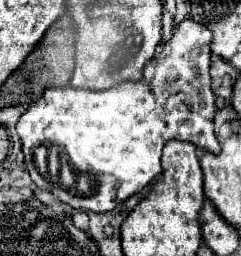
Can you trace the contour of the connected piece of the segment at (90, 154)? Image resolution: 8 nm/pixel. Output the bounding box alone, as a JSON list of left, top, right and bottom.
[17,18,221,214]

